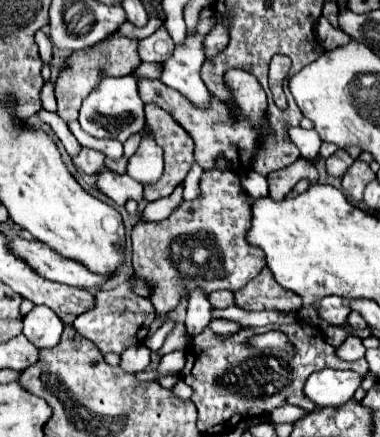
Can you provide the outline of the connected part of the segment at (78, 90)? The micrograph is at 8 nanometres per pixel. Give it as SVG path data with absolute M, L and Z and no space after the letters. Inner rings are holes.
M110 34L102 44L98 44L92 50L80 50L74 52L64 68L60 70L60 76L56 80L56 100L58 100L58 116L64 122L78 120L78 110L82 100L92 92L92 88L106 76L126 76L134 72L140 66L140 58L136 54L136 40L122 38L118 34Z

